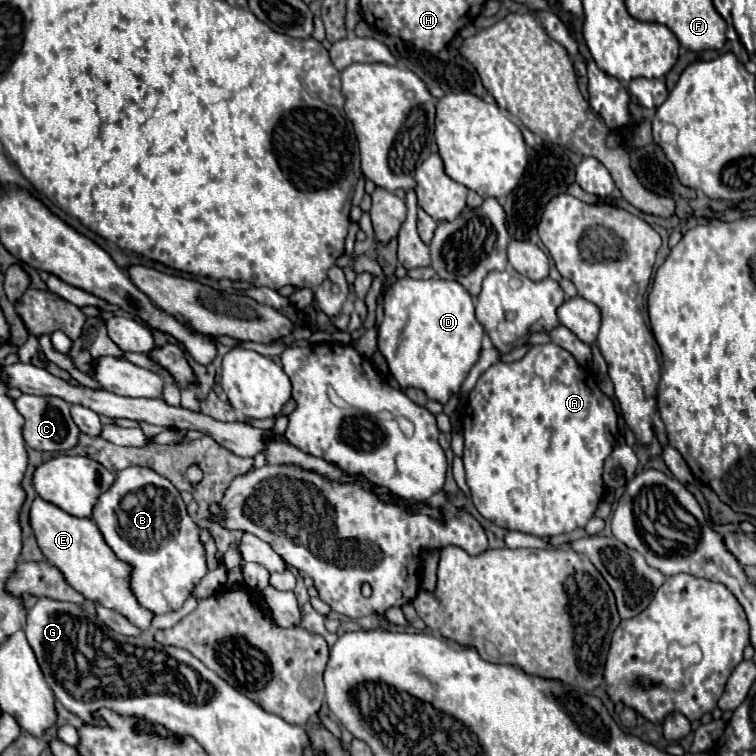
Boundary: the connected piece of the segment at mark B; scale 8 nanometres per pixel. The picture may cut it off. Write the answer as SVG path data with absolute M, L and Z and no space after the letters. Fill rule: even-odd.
M126 468L124 472L118 472L116 484L104 492L92 512L92 520L98 524L100 532L104 534L104 540L108 546L120 556L120 560L128 560L134 568L132 572L132 592L144 604L144 608L166 614L182 608L184 600L192 594L198 580L208 572L206 568L206 552L204 546L198 540L200 528L198 524L188 516L186 504L180 496L180 492L160 474L152 472L150 468Z

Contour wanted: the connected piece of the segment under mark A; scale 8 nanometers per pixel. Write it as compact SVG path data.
M548 342L548 344L540 344L540 346L532 346L524 358L516 360L516 362L496 362L492 364L480 378L478 384L474 386L474 390L468 396L468 404L464 408L464 416L462 416L462 430L464 430L464 468L466 468L466 484L470 488L472 494L472 502L478 508L478 512L492 520L494 524L508 528L508 530L520 530L526 534L534 534L540 538L546 536L558 536L558 534L568 534L576 528L584 528L588 524L588 520L594 516L596 506L600 504L600 500L604 498L604 482L602 482L602 468L604 468L604 460L610 456L612 448L614 448L614 432L618 430L618 414L614 408L614 402L598 388L594 374L580 366L576 362L576 358Z

